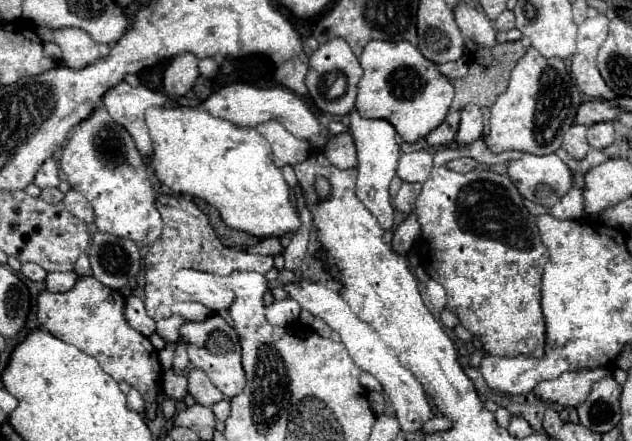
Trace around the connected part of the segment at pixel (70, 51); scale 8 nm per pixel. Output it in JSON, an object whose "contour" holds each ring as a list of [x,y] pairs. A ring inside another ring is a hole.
{"contour":[[[70,26],[70,30],[46,30],[38,28],[36,30],[40,42],[54,42],[62,48],[64,62],[70,68],[82,68],[96,58],[104,56],[104,48],[100,42],[94,42],[86,30],[78,30]]]}

